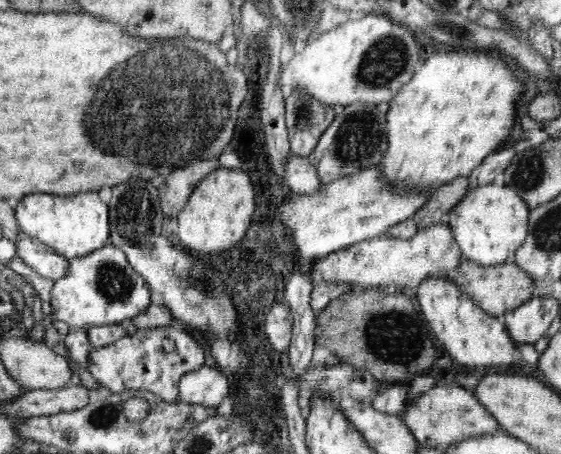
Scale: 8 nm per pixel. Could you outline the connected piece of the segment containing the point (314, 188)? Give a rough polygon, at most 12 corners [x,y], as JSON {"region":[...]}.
{"region":[[290,154],[280,187],[314,194],[322,182],[311,158]]}

